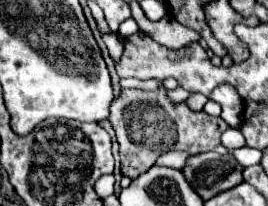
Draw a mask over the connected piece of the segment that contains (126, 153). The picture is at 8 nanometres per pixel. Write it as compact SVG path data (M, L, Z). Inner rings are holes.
M160 87L158 91L142 91L142 89L122 89L118 97L114 97L110 105L110 117L116 131L116 139L120 145L120 169L122 175L136 179L140 173L148 171L156 159L172 149L188 151L190 155L220 151L222 155L228 149L220 143L220 135L230 127L220 117L210 117L206 113L192 111L186 103L174 103L168 97L168 91Z

